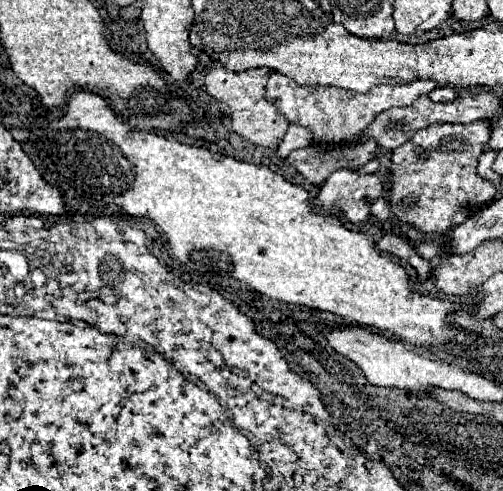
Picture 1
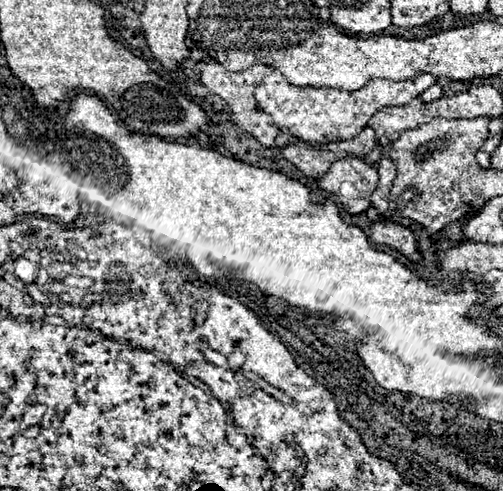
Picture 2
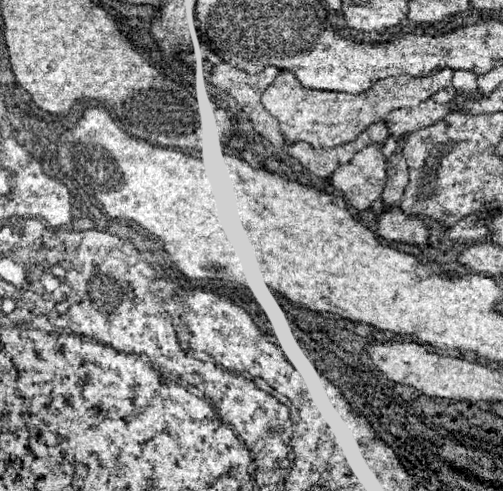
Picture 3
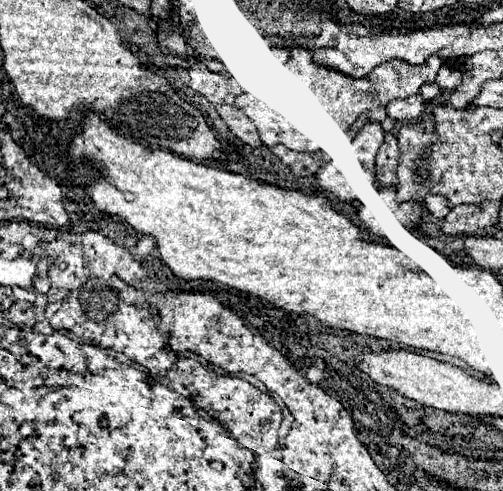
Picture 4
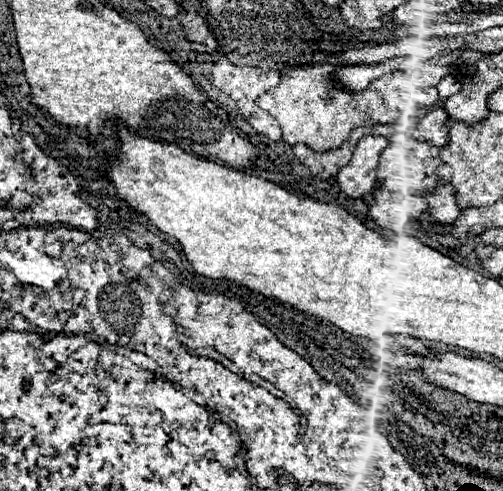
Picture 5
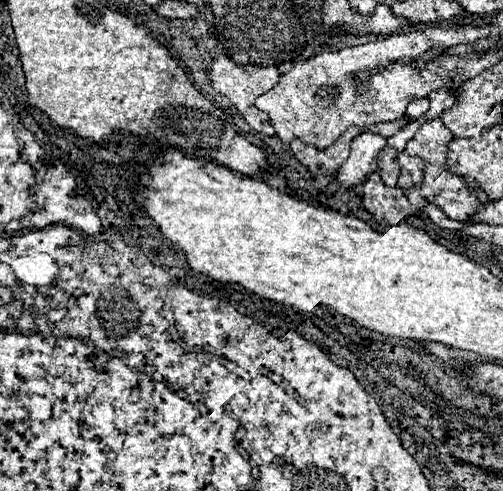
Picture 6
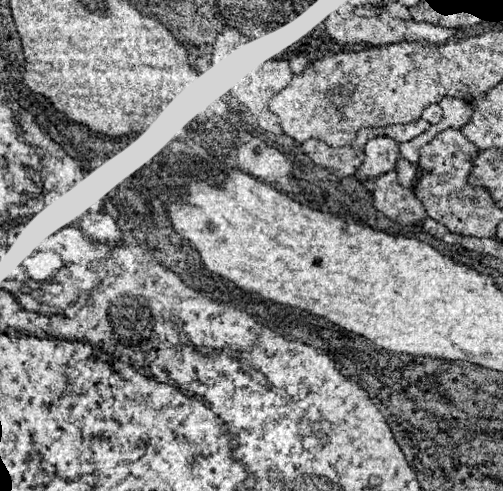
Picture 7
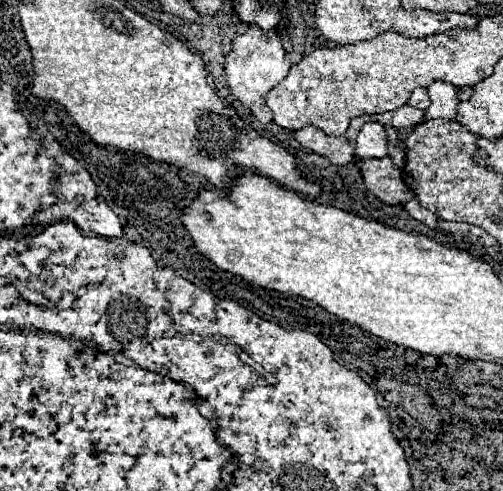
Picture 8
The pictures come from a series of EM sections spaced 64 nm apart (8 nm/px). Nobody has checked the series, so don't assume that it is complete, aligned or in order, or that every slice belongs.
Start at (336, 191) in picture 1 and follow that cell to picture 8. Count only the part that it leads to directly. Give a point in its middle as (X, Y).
(372, 143)

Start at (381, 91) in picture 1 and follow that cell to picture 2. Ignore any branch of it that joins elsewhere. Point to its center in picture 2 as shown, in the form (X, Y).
(318, 116)

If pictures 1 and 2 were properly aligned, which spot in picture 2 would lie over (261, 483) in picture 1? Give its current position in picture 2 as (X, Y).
(266, 486)

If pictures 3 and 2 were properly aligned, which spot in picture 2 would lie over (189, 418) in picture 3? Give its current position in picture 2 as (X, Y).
(198, 419)

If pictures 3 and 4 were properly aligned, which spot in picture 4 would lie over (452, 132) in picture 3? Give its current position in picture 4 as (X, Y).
(440, 126)

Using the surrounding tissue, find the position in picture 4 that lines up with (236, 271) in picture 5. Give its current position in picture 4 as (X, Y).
(216, 270)

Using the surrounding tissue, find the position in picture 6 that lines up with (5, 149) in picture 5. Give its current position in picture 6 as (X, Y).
(1, 149)

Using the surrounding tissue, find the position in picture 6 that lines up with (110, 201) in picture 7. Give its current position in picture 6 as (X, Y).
(99, 198)

